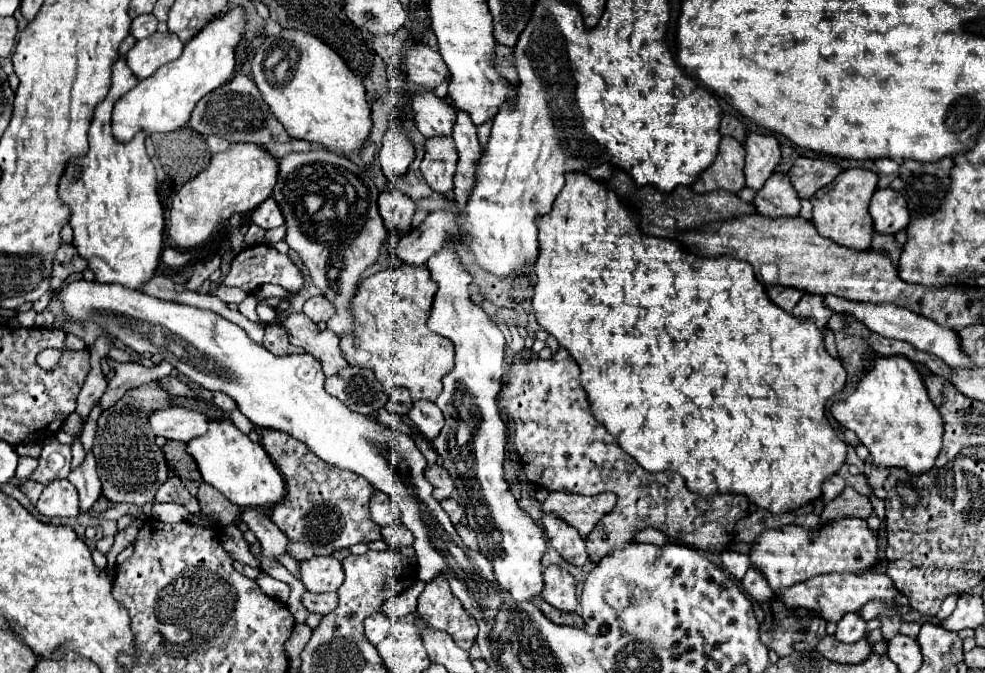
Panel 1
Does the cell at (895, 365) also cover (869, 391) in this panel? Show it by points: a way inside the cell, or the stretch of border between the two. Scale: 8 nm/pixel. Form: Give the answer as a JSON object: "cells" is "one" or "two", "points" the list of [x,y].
{"cells":"one","points":[[892,387]]}

